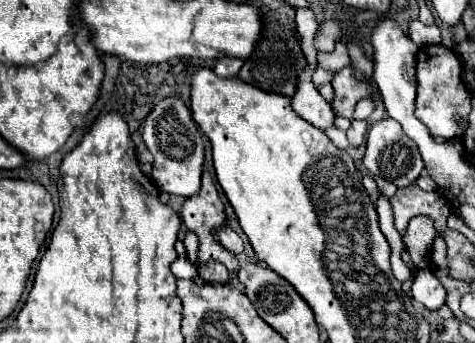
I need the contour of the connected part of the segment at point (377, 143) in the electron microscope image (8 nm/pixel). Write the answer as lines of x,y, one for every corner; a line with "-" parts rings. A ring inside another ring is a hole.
389,117
377,121
369,129
369,135
367,135
367,141
365,141
363,165
365,165
365,169
369,171
371,177
381,177
381,179
385,179
389,183
395,183
397,187
407,187
409,183
413,183
421,175
421,171
425,167
415,141
411,141
403,133
401,125
395,119
389,119

